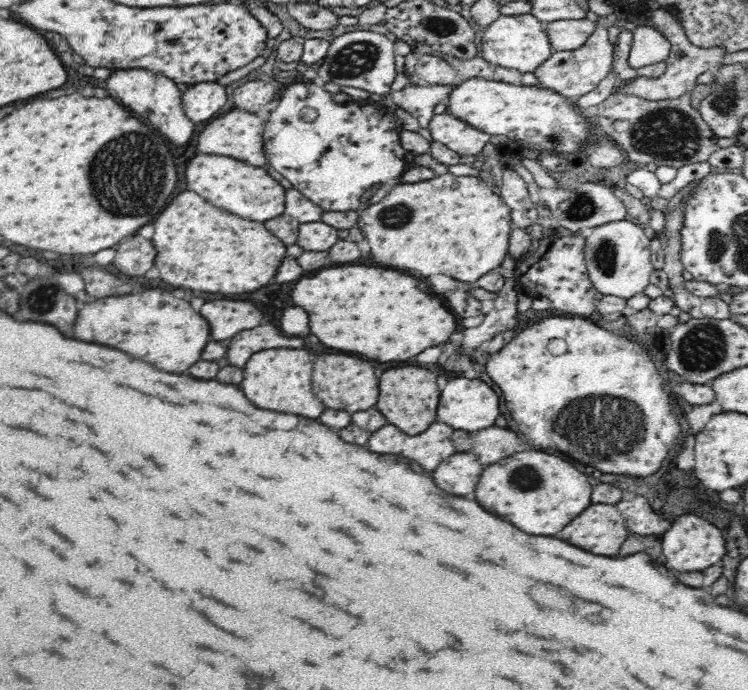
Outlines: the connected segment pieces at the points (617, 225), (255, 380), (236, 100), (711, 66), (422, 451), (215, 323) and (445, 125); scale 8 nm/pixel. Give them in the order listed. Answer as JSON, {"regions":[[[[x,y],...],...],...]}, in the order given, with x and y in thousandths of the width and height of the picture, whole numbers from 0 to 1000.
{"regions":[[[[841,316],[791,329],[791,339],[782,345],[781,380],[795,420],[806,428],[820,426],[837,435],[861,425],[874,390],[868,364],[869,352],[870,348],[861,341],[852,320]]],[[[350,507],[334,519],[326,533],[324,568],[345,591],[390,597],[409,606],[425,606],[433,597],[433,586],[420,574],[414,557],[417,522],[409,507]]],[[[349,112],[338,119],[329,119],[329,122],[324,122],[310,130],[307,154],[342,164],[365,145],[366,133],[369,130],[364,117]]],[[[888,12],[869,16],[872,32],[886,46],[886,51],[897,61],[897,74],[890,88],[889,107],[884,113],[866,114],[854,112],[848,116],[826,119],[821,126],[821,135],[840,135],[864,145],[881,146],[896,145],[922,135],[932,125],[933,112],[944,103],[955,103],[968,87],[971,74],[965,68],[936,70],[922,61],[914,41],[904,28],[902,20]]],[[[591,612],[578,614],[570,626],[559,632],[537,629],[529,617],[516,614],[495,632],[492,649],[495,655],[505,658],[532,658],[559,670],[567,681],[580,681],[594,664],[610,655],[602,629],[604,620]]],[[[286,435],[275,438],[267,455],[281,467],[286,493],[302,493],[321,478],[332,478],[348,470],[350,452],[332,435]]],[[[599,162],[582,165],[571,186],[580,204],[591,206],[616,226],[643,222],[656,196],[635,187]]]]}

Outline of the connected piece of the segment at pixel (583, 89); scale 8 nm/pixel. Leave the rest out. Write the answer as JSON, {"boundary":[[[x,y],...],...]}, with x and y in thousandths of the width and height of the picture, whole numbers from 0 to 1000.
{"boundary":[[[810,25],[795,33],[795,42],[786,58],[773,71],[758,74],[739,74],[735,84],[713,101],[714,110],[722,117],[722,125],[753,136],[761,145],[794,130],[817,101],[820,88],[820,67],[813,55]]]}

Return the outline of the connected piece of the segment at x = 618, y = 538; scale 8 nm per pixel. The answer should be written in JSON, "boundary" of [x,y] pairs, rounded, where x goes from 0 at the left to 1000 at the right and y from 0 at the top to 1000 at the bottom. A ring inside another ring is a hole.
{"boundary":[[[791,730],[762,762],[757,762],[743,780],[757,780],[767,791],[778,791],[791,803],[821,806],[834,788],[840,771],[824,733]]]}

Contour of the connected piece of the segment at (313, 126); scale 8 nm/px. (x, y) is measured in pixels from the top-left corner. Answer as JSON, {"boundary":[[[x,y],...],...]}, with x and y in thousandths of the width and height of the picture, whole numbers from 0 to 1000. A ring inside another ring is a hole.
{"boundary":[[[417,110],[385,122],[380,130],[380,136],[373,142],[372,154],[360,164],[360,171],[361,174],[356,177],[356,188],[353,188],[353,220],[356,220],[358,238],[361,238],[369,249],[374,249],[380,258],[384,258],[396,275],[401,277],[412,290],[428,299],[433,306],[452,306],[453,309],[460,309],[464,304],[475,304],[481,307],[491,299],[497,299],[508,293],[527,270],[537,265],[535,255],[537,255],[543,238],[551,232],[552,225],[545,222],[535,207],[535,191],[539,186],[531,178],[528,168],[513,165],[511,159],[505,159],[505,157],[501,155],[501,151],[491,146],[467,146],[453,151],[444,143],[444,135],[436,132],[432,123],[425,120]]]}

